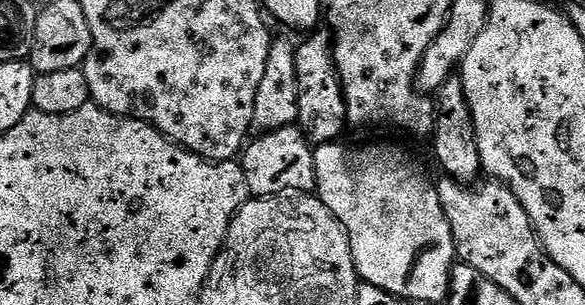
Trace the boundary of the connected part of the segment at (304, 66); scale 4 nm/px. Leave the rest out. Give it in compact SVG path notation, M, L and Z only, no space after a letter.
M317 29L302 39L305 40L295 47L295 81L299 101L296 126L314 145L335 143L347 131L348 119L343 85L333 60L333 37L328 30Z

